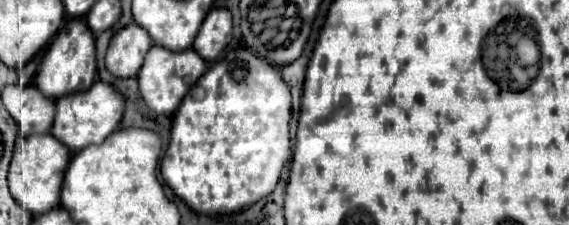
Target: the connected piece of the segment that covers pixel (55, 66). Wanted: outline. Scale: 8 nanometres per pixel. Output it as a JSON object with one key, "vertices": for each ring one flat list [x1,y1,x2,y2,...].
{"vertices":[[70,19,60,29,60,33,52,39,38,75,36,75,36,87,44,93,48,99,60,99,68,93,80,93,92,87,96,81,96,47,94,47,94,33,88,29,84,19]]}

